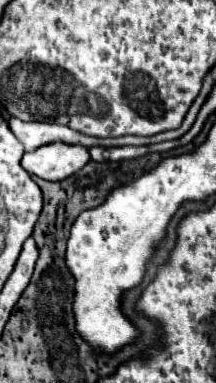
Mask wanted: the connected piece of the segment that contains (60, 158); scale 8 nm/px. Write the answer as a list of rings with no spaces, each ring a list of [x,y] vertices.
[[[57,141],[25,153],[21,159],[21,167],[29,175],[47,181],[61,181],[73,175],[75,171],[83,169],[89,159],[89,151],[83,145],[69,145]]]

